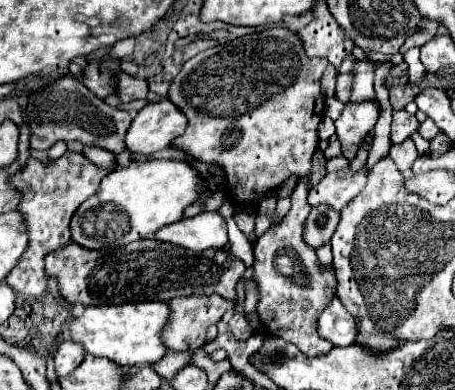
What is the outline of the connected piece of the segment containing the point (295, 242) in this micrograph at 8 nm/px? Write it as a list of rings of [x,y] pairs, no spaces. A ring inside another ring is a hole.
[[[308,172],[306,176],[302,176],[290,196],[292,200],[292,208],[290,212],[286,214],[286,218],[278,224],[274,224],[270,230],[266,230],[258,240],[256,240],[256,248],[254,248],[254,254],[256,254],[256,262],[254,262],[254,274],[252,274],[252,280],[256,282],[258,286],[258,306],[256,306],[256,312],[260,316],[260,322],[262,322],[262,330],[270,336],[278,336],[278,338],[284,338],[286,342],[294,342],[302,354],[306,354],[308,358],[314,358],[314,356],[322,356],[322,354],[328,354],[334,344],[324,340],[320,334],[318,334],[318,316],[324,312],[324,308],[332,302],[332,298],[336,296],[336,276],[334,276],[334,270],[332,268],[324,268],[320,262],[318,262],[318,256],[316,256],[316,250],[312,246],[308,246],[304,242],[304,226],[306,226],[306,218],[310,214],[310,206],[306,202],[306,194],[308,194],[308,186],[310,186],[310,176],[312,172]]]

